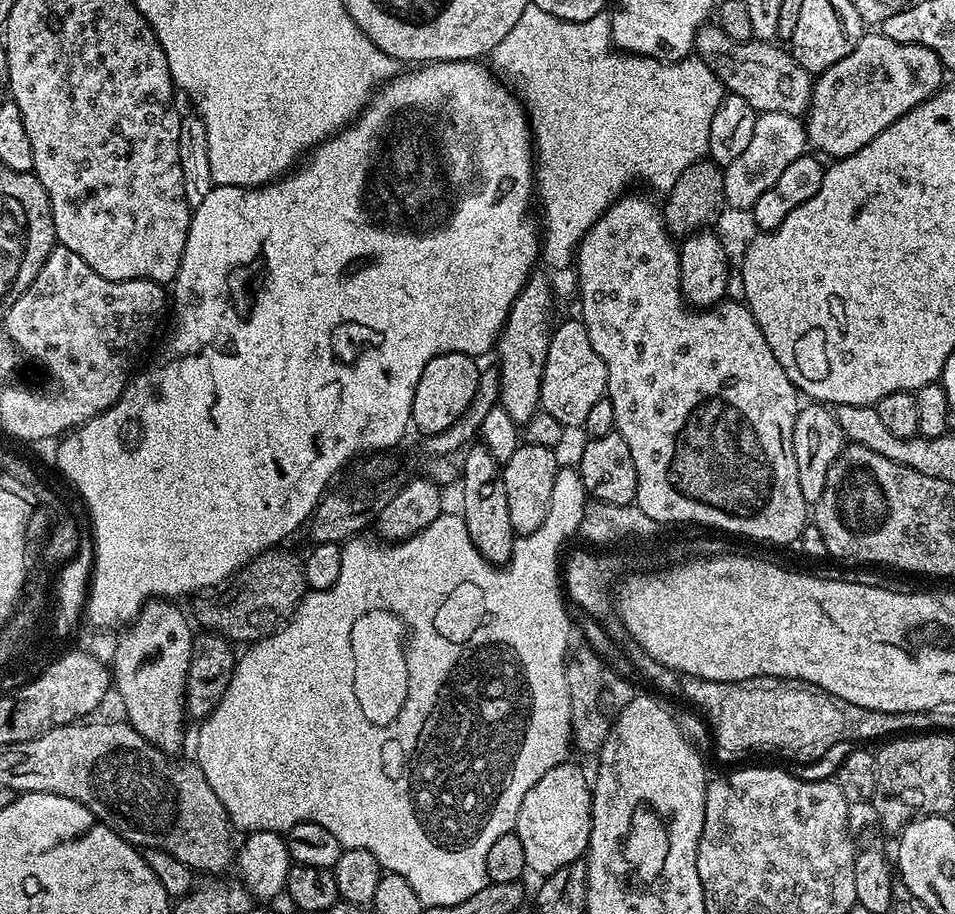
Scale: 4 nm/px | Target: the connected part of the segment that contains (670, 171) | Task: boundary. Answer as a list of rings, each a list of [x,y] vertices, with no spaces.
[[[531,2],[526,6],[526,10],[522,10],[522,18],[518,18],[518,22],[514,22],[514,30],[510,30],[510,34],[506,34],[506,38],[502,38],[502,42],[498,42],[496,49],[491,52],[491,60],[493,64],[491,67],[511,85],[515,95],[522,101],[530,121],[534,141],[534,196],[537,201],[544,200],[542,260],[543,263],[545,260],[556,272],[562,271],[563,268],[571,269],[573,267],[574,250],[579,248],[582,238],[590,230],[590,226],[594,226],[594,222],[598,222],[600,215],[615,200],[619,200],[621,196],[625,195],[629,189],[627,187],[635,180],[641,180],[642,183],[649,184],[654,191],[666,194],[674,186],[674,182],[678,182],[678,178],[682,178],[685,170],[690,170],[690,166],[694,166],[694,162],[707,157],[710,122],[714,118],[714,110],[718,110],[718,106],[726,95],[726,89],[720,79],[712,73],[710,66],[706,66],[698,58],[655,60],[649,56],[621,54],[612,43],[612,22],[607,15],[601,14],[586,22],[570,22],[554,18],[554,14],[546,14],[546,10],[538,10],[538,6],[534,6]]]

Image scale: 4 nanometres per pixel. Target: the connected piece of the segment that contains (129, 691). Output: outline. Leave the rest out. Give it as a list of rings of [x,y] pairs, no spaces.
[[[153,598],[136,615],[136,619],[119,633],[120,641],[112,652],[110,671],[114,681],[115,695],[120,695],[124,703],[127,723],[132,725],[144,740],[149,740],[156,748],[169,754],[176,754],[184,744],[184,716],[186,717],[186,697],[188,695],[188,671],[192,661],[194,643],[193,625],[175,608],[175,603],[164,598]]]

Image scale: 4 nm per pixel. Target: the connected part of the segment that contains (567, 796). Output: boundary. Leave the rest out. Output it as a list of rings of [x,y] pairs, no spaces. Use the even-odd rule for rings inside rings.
[[[565,762],[546,770],[534,786],[522,798],[522,806],[518,810],[515,834],[522,842],[522,851],[526,853],[527,871],[540,872],[541,877],[549,876],[554,870],[562,870],[570,862],[581,859],[587,853],[592,829],[592,790],[590,780],[584,777],[584,772],[573,762]]]

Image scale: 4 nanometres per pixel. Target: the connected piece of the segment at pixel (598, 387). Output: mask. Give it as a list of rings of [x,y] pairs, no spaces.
[[[573,318],[565,324],[557,323],[552,330],[552,337],[548,343],[546,366],[542,374],[542,390],[540,391],[540,408],[550,418],[556,418],[565,428],[579,428],[586,422],[586,414],[594,407],[594,402],[605,399],[608,391],[608,367],[602,358],[598,358],[598,350],[590,346],[590,334],[586,330],[583,320]]]

